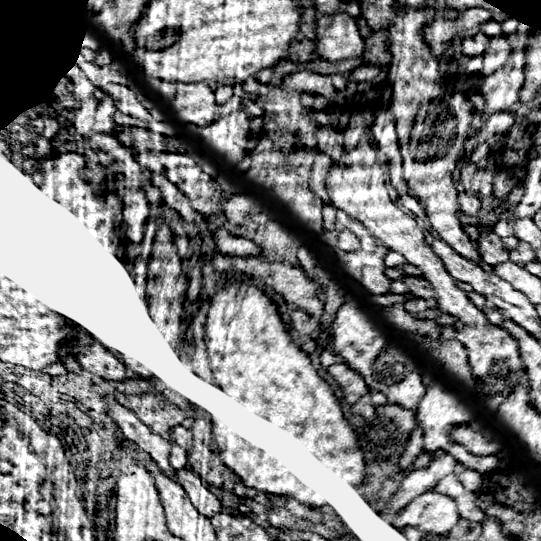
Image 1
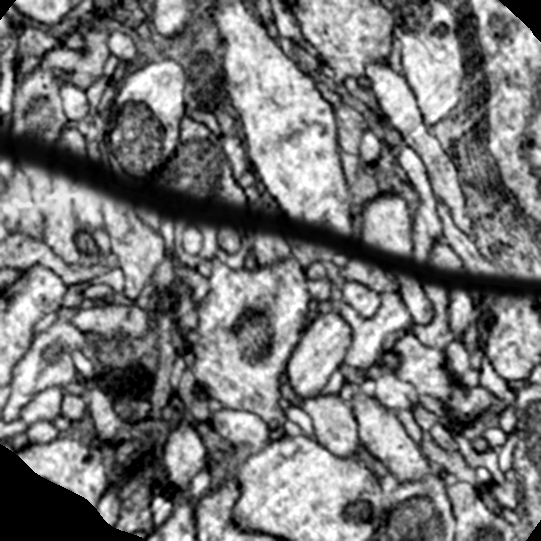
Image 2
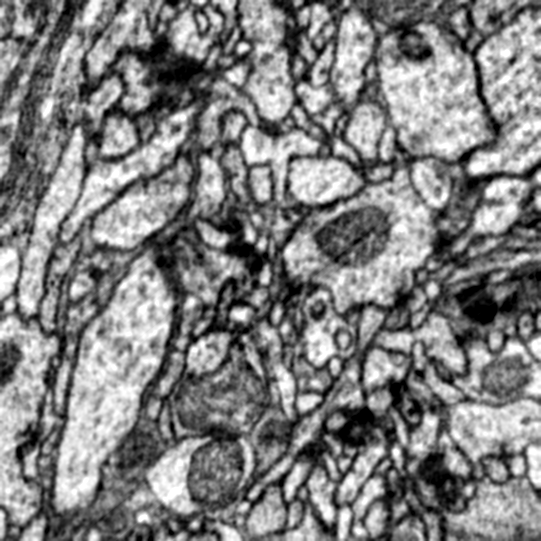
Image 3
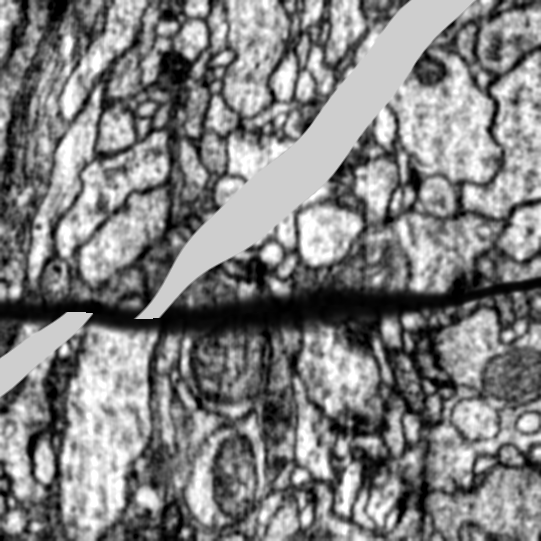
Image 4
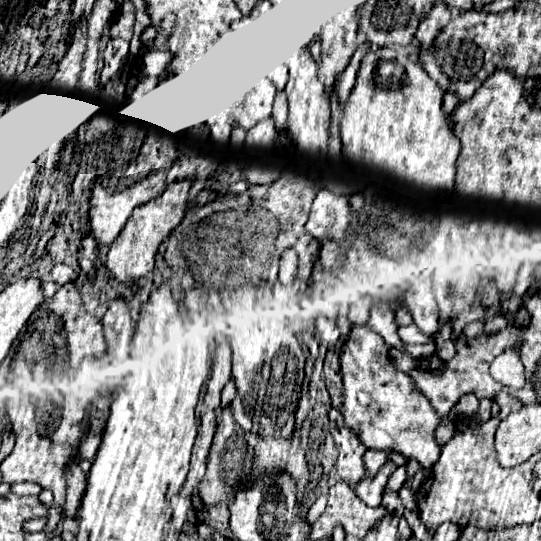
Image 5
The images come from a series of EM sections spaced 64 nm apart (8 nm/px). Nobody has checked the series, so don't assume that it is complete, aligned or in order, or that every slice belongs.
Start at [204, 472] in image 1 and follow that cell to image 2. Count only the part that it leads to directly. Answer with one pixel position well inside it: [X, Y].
[349, 126]

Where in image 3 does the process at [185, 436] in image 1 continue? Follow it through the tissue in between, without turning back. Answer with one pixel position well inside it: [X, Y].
[84, 284]

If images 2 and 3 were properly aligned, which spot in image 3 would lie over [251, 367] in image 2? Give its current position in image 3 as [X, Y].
[382, 221]

